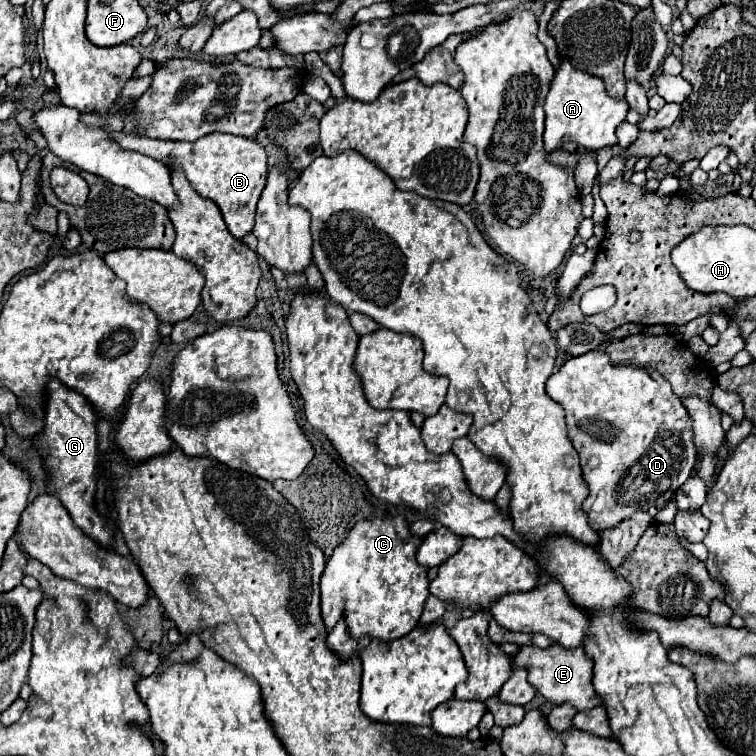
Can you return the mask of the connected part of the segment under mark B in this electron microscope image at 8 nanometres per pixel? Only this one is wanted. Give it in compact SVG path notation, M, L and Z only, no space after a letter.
M212 132L196 142L174 142L160 140L160 152L154 152L152 158L160 160L172 170L182 170L192 188L202 196L218 204L224 222L234 238L242 238L254 228L256 202L266 186L266 152L252 138Z

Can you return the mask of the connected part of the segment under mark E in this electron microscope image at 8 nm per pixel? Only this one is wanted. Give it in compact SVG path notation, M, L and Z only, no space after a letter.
M550 644L548 648L520 646L518 652L512 656L512 666L526 668L530 684L552 704L572 704L580 712L600 704L600 698L592 688L592 658L582 646L572 650L560 648L560 644Z

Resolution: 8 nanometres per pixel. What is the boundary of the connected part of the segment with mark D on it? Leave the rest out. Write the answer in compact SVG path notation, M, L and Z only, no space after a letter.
M592 350L588 354L570 358L556 374L552 374L546 382L546 392L566 410L568 436L580 454L582 474L590 488L590 496L582 508L588 512L592 528L602 532L604 528L616 526L636 510L648 510L650 506L656 506L658 498L670 496L668 492L680 488L680 484L690 476L694 458L688 412L660 374L656 378L644 368L612 364L606 352Z

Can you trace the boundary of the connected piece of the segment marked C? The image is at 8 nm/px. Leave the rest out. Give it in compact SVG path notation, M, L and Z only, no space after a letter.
M399 514L394 518L389 516L384 519L376 518L358 522L342 544L334 549L332 558L328 560L326 570L322 574L320 594L322 594L322 618L326 624L326 630L332 632L338 620L344 619L350 636L356 640L368 636L380 642L390 642L412 632L420 620L424 600L428 598L428 578L426 578L428 570L420 566L414 556L416 548L420 546L420 540L422 538L410 534L408 524Z

